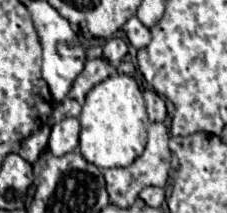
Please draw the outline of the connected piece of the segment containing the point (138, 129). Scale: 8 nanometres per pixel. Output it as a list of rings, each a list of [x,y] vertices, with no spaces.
[[[115,74],[91,88],[79,114],[81,134],[79,148],[89,164],[99,168],[129,166],[137,156],[143,154],[147,144],[147,112],[137,82],[127,74]]]

